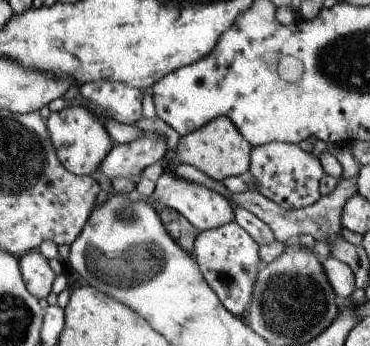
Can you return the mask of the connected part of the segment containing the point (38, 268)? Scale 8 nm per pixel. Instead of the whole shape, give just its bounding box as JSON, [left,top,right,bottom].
[18,249,56,301]

